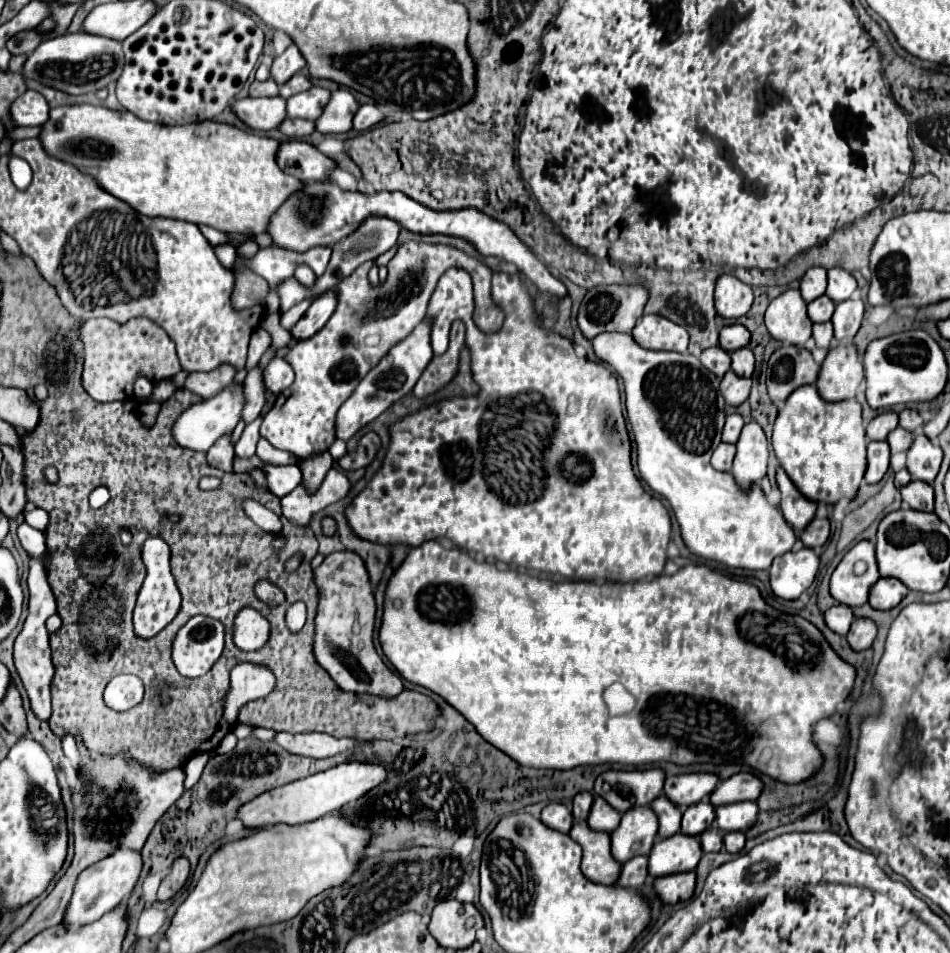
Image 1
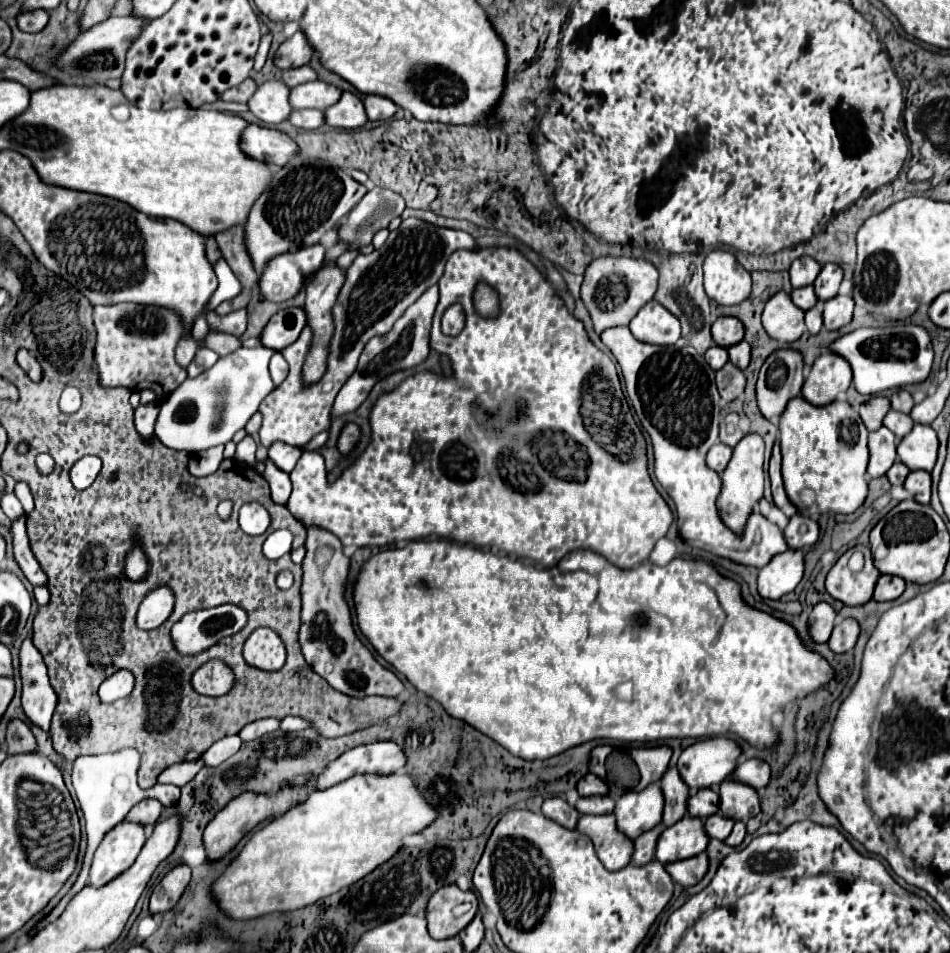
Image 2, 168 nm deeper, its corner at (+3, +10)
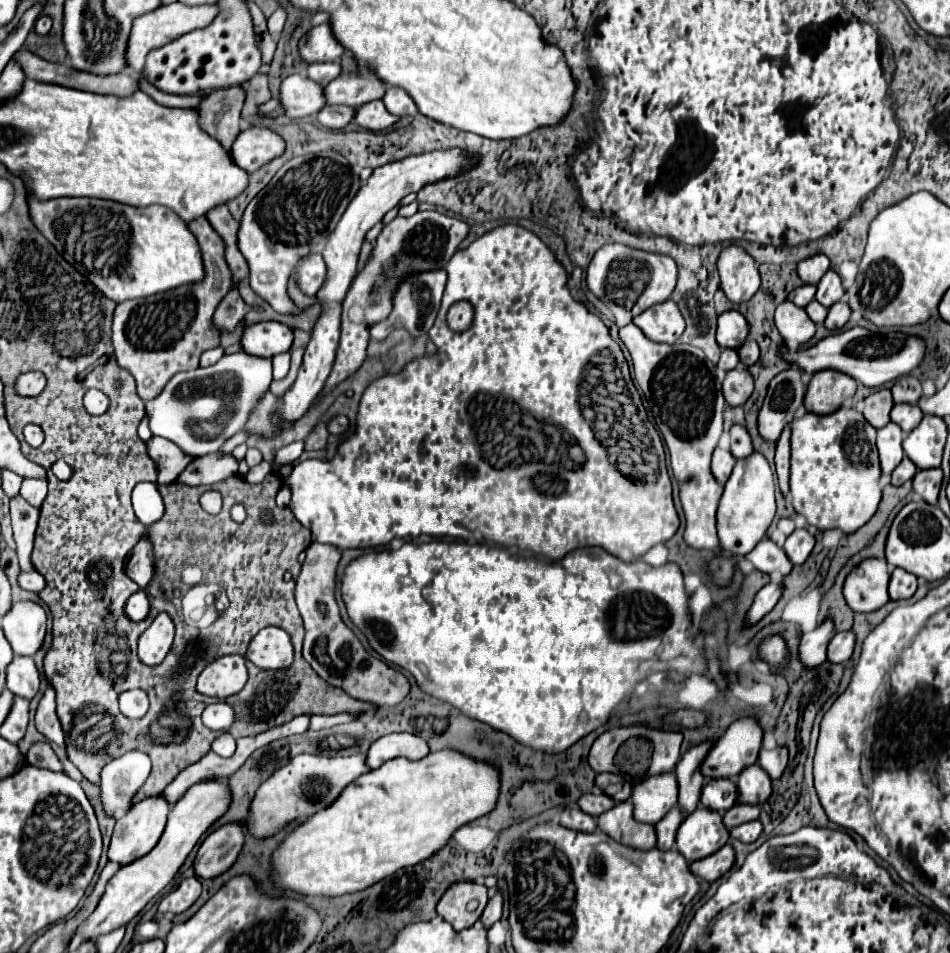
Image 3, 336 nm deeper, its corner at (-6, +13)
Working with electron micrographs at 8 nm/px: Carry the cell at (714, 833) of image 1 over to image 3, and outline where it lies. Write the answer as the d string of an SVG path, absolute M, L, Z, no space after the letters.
M736 803L732 809L728 809L724 813L724 825L728 829L736 827L736 825L742 825L742 823L748 823L748 821L754 821L758 819L760 815L760 807L758 805L744 805L744 803Z

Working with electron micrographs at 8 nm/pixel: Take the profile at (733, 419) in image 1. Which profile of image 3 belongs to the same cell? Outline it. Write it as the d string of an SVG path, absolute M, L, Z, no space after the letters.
M734 425L730 429L730 451L734 455L734 459L744 459L752 453L752 441L750 441L750 435L744 427L740 425Z

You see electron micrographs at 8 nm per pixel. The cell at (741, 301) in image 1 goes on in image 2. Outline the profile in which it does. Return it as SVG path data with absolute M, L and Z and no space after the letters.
M713 250L703 264L705 292L723 306L741 304L751 292L751 274L727 250Z

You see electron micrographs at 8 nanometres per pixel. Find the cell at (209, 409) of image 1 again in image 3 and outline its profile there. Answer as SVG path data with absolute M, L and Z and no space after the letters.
M244 351L224 355L218 363L194 371L176 373L156 395L146 403L146 417L152 435L176 443L184 453L202 457L216 453L220 445L242 431L252 405L268 391L272 383L272 361L268 357L252 357Z

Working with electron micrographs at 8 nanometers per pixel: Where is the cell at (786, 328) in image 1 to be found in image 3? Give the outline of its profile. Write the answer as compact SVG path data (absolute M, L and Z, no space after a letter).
M784 301L778 305L774 321L784 341L794 349L808 343L816 333L816 325L810 321L804 309L792 305L790 301Z

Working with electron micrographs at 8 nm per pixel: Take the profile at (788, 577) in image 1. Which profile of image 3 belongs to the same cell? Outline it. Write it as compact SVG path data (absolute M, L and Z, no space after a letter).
M768 583L766 587L762 587L752 603L752 607L748 609L746 613L746 619L744 619L744 625L746 627L752 627L756 625L768 611L772 611L772 607L776 605L776 601L780 599L782 595L782 585L780 583Z

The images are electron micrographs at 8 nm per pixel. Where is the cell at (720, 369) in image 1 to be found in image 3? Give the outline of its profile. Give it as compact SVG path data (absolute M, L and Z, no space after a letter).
M724 349L722 355L720 355L720 361L718 361L718 369L722 371L732 371L740 365L740 359L738 359L738 353L734 349Z

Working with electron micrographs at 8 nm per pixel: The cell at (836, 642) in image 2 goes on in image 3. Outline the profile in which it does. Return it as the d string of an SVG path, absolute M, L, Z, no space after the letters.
M852 631L836 633L832 637L832 641L828 643L826 659L830 663L844 663L844 661L848 661L852 657L852 649L854 649L854 633Z

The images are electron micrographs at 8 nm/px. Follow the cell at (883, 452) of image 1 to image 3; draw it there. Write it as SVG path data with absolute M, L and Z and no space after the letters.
M888 423L886 427L878 429L878 453L880 453L880 465L882 465L882 475L888 477L892 469L902 461L904 451L902 451L902 429L896 423Z

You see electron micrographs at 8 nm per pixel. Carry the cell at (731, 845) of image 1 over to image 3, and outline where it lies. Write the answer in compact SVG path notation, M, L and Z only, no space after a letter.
M748 821L748 823L742 823L734 829L730 829L730 835L742 843L752 843L760 837L762 833L762 823L760 821Z

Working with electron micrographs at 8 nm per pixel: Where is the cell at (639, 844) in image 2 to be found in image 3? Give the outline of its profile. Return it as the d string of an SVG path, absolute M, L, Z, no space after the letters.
M676 805L664 815L664 819L660 823L656 823L656 835L658 835L658 845L656 847L658 849L670 849L674 845L676 831L678 831L680 823L684 821L684 817L686 817L684 811Z

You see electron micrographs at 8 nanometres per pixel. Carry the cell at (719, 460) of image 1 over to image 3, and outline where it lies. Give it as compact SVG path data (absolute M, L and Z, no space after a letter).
M716 449L712 455L712 475L716 477L716 481L720 481L720 485L724 485L732 473L736 459L732 457L730 451L724 449Z

